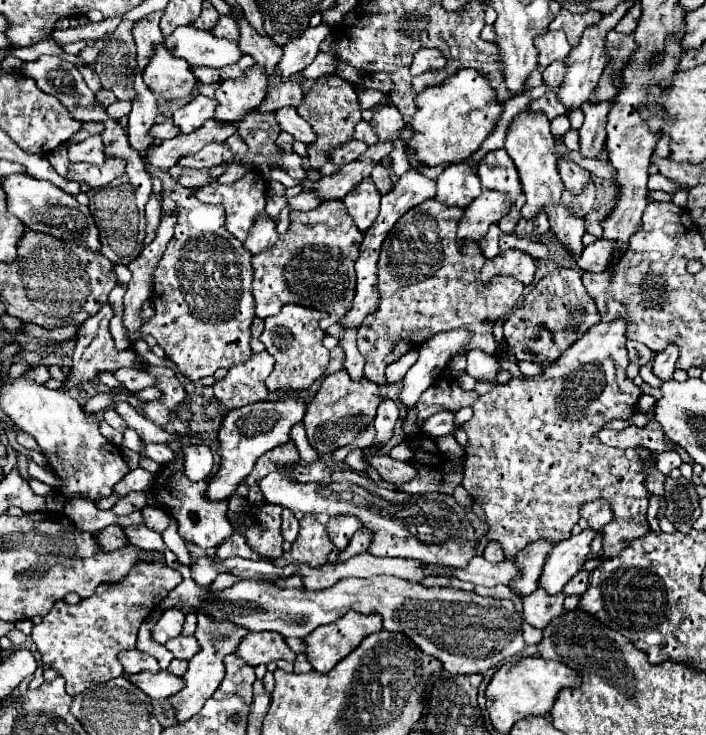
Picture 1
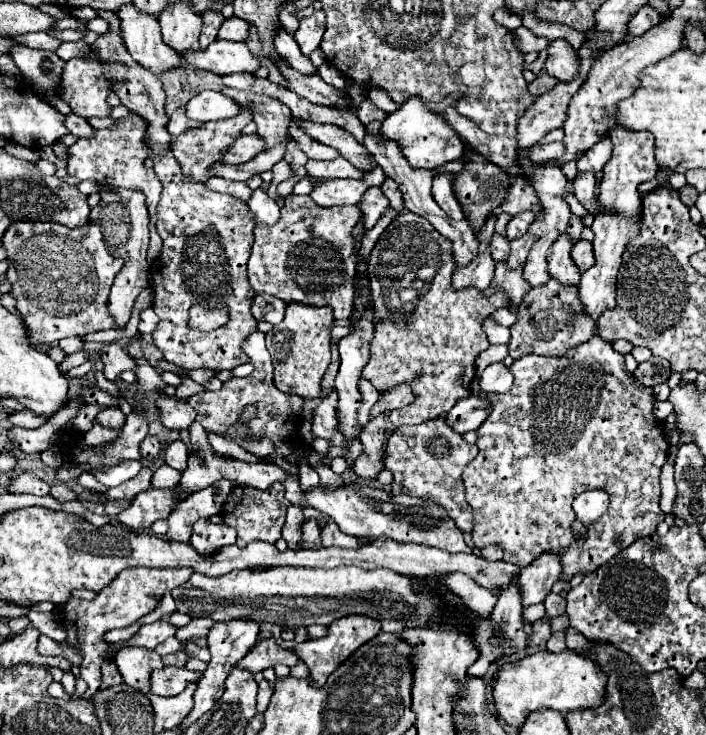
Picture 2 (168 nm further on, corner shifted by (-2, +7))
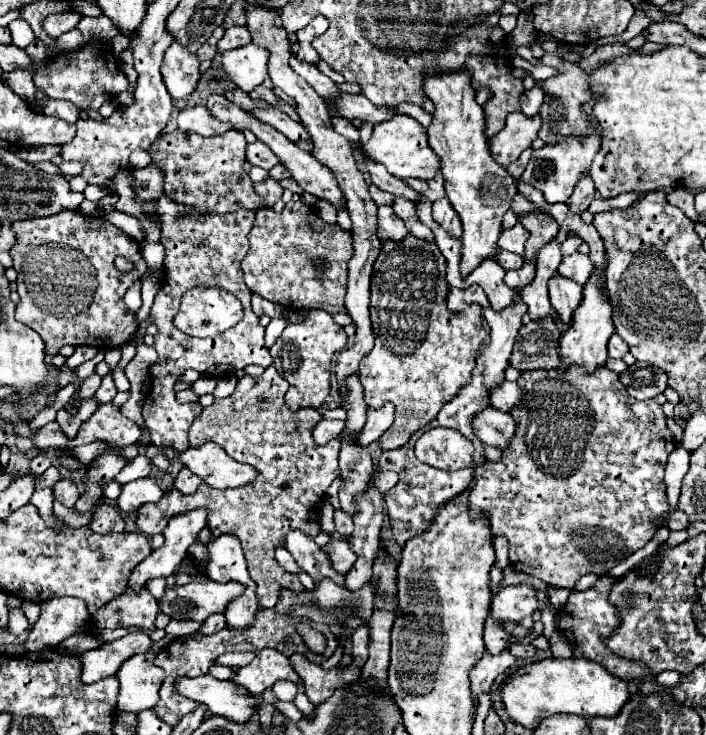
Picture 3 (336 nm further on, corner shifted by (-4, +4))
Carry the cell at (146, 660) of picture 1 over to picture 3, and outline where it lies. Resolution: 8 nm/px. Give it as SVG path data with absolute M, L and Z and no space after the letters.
M146 651L124 661L116 673L120 681L118 709L140 713L158 703L158 691L164 679L160 667L154 665L156 653Z

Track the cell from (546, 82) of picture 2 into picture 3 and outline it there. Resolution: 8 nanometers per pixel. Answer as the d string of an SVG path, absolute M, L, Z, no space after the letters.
M536 85L534 89L526 91L522 97L520 97L520 105L522 105L522 113L526 115L536 115L540 111L540 105L544 101L544 89L540 85Z

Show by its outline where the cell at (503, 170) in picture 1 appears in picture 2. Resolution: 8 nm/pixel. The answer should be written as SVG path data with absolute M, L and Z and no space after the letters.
M522 176L512 178L512 186L508 190L508 196L502 204L502 210L516 216L524 210L530 210L534 214L540 214L540 202L536 202L536 192L532 190L530 184Z

